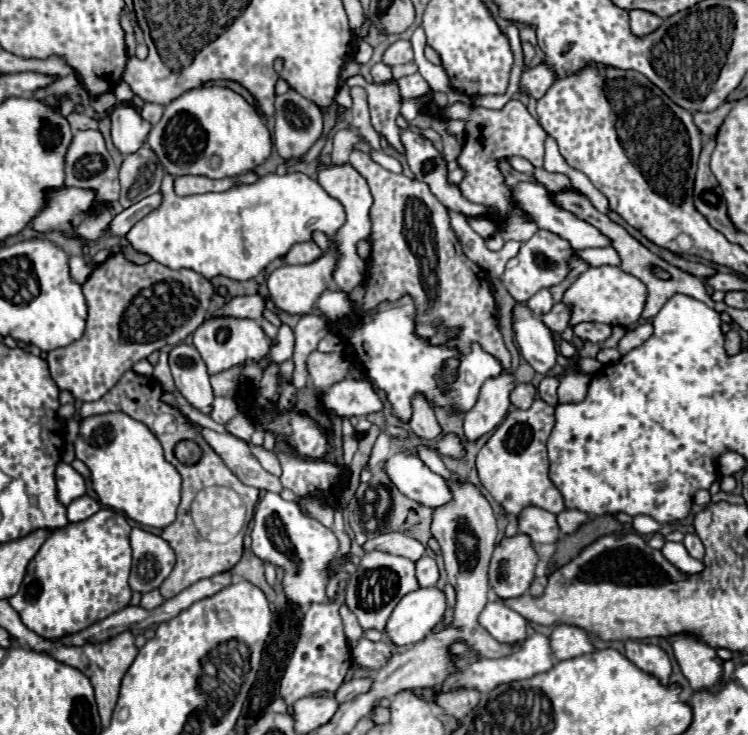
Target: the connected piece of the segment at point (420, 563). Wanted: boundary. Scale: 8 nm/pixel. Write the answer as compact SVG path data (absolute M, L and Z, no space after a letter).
M422 555L418 561L414 561L414 565L416 565L416 579L418 579L420 587L434 587L438 581L436 561Z

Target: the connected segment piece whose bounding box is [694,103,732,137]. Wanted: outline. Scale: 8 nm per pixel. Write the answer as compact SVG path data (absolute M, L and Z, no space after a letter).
M724 103L724 105L720 105L720 107L718 107L716 111L712 111L712 113L696 113L696 115L694 115L694 123L696 123L696 127L700 127L700 131L702 131L704 137L714 137L714 135L716 135L718 127L722 125L724 117L728 115L730 107L732 107L730 103Z

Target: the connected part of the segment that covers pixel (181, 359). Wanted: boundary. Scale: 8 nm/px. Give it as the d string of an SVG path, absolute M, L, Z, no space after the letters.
M186 343L172 347L168 355L168 365L174 377L174 385L180 395L198 411L210 415L210 405L214 399L210 387L210 375L200 353Z

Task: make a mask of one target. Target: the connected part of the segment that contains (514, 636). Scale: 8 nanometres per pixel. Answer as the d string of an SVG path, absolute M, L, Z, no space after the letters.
M490 601L478 623L500 643L520 643L526 639L526 619L500 601Z

